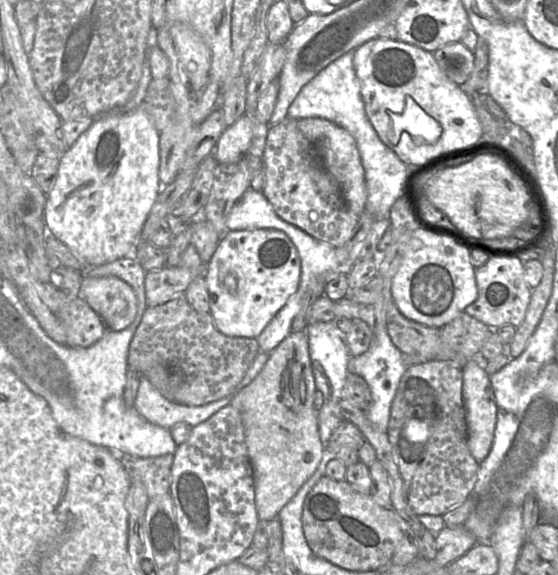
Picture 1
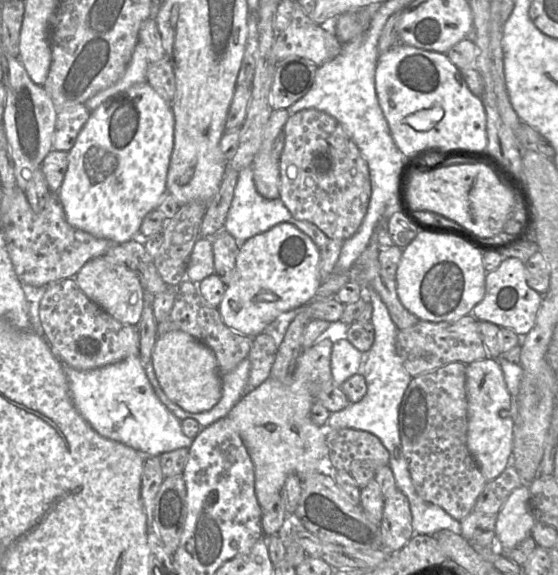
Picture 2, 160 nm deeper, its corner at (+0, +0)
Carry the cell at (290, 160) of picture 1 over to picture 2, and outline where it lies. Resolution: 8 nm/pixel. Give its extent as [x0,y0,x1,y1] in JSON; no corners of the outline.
[279,111,371,242]

